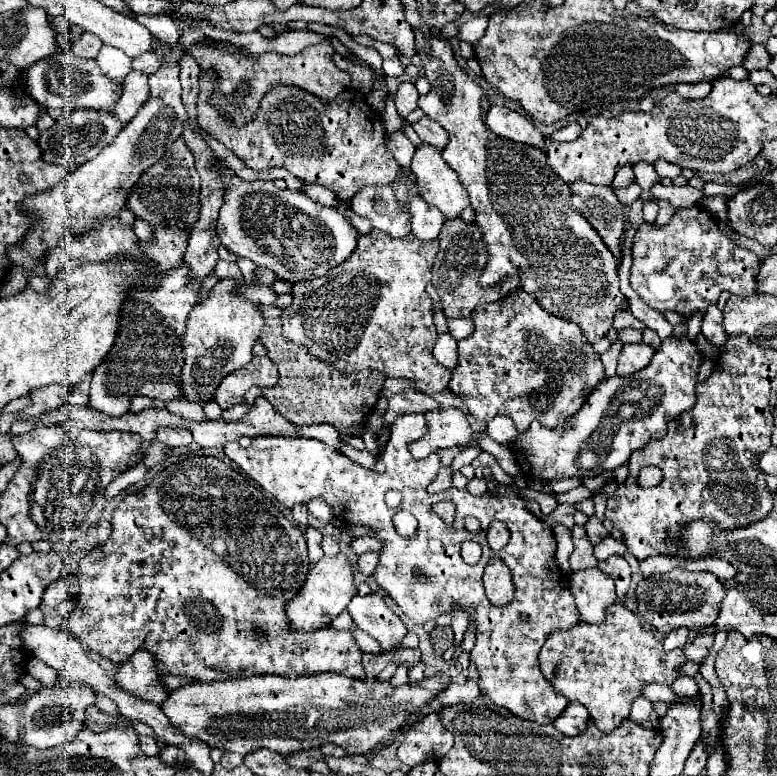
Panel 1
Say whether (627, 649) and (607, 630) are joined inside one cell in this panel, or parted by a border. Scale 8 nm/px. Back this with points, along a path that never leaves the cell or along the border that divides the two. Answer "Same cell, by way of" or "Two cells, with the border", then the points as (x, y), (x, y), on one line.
Same cell, by way of (620, 639)

